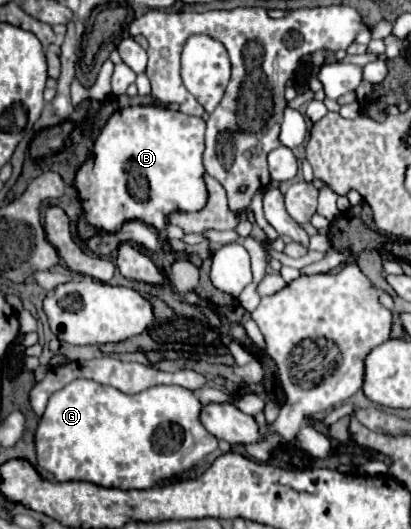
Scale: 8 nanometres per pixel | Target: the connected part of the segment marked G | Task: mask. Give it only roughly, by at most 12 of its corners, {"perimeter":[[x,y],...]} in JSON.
{"perimeter":[[88,379],[34,439],[58,481],[146,489],[218,447],[178,385]]}

